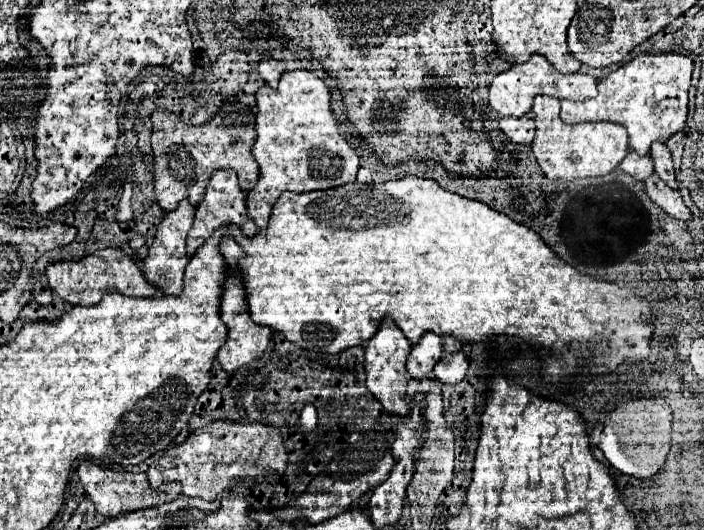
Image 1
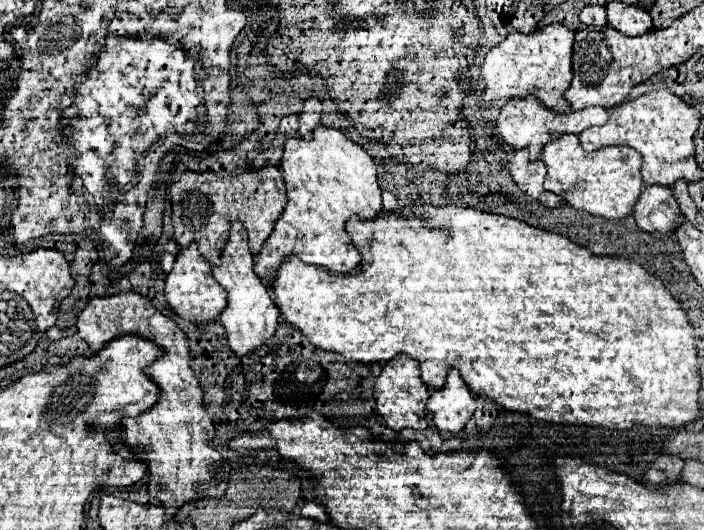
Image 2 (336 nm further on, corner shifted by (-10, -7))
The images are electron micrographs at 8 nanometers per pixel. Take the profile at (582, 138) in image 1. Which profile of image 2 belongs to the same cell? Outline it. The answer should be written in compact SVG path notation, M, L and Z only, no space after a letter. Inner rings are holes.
M560 134L544 146L542 160L548 168L544 188L562 196L576 210L618 220L632 212L632 206L642 192L642 158L630 146L608 146L594 152L584 152L576 134Z

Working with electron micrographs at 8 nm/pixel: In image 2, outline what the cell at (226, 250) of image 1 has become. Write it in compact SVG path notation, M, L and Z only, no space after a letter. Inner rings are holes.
M230 222L230 236L222 248L220 264L212 268L212 276L228 294L228 306L220 312L218 322L226 328L228 346L236 356L246 356L258 350L266 340L270 340L278 326L278 306L272 302L266 284L254 272L252 252L248 246L246 230L240 222Z

